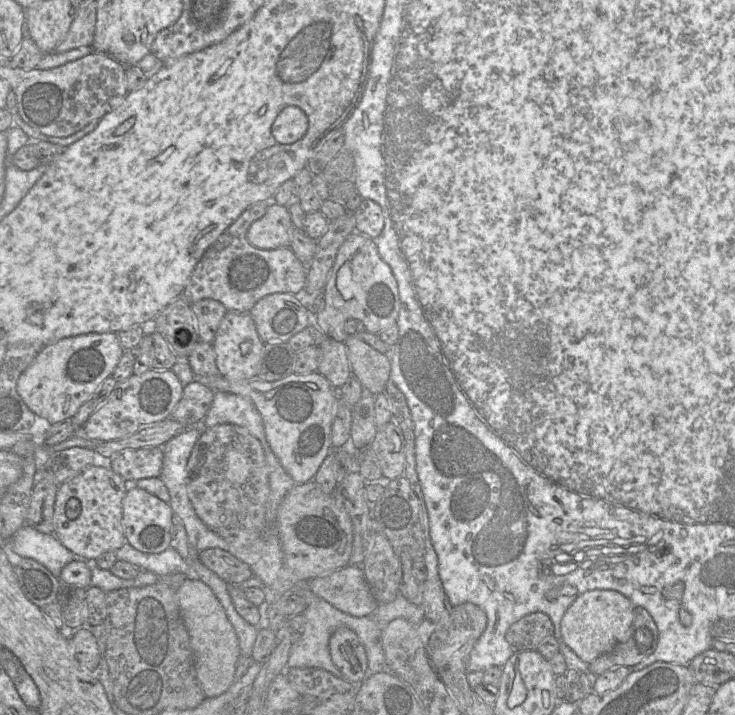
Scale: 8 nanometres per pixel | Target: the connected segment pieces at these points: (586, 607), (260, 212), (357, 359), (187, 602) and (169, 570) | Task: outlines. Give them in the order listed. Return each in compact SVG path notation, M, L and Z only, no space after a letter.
M593 589L582 593L566 610L561 621L564 643L585 663L590 664L614 646L626 642L631 635L634 604L612 589Z
M257 202L249 206L207 249L197 263L183 291L182 297L195 303L202 299L213 299L222 303L228 311L249 313L252 307L263 297L273 293L297 294L306 288L307 266L294 254L290 247L278 249L260 249L249 243L247 231L251 224L260 219L267 211L270 202Z
M348 336L344 343L352 375L361 382L365 392L373 395L384 393L387 383L391 381L389 354L377 351L357 336Z
M187 578L177 592L184 624L190 636L194 664L201 688L208 698L226 692L235 681L235 671L241 655L237 634L225 610L213 591L199 579Z
M126 542L115 554L117 560L129 562L139 570L155 573L159 577L176 573L190 574L188 562L173 547L161 553L143 553Z

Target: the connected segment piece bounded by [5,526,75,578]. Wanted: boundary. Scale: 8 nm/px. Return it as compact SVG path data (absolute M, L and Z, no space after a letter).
M23 526L7 540L5 550L13 558L36 560L58 578L62 569L75 560L74 554L54 534L44 534L30 526Z

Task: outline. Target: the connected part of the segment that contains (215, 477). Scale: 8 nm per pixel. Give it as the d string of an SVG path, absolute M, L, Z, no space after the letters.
M218 424L202 429L188 459L186 487L197 516L216 534L256 540L263 532L269 495L268 464L261 443L246 428Z

